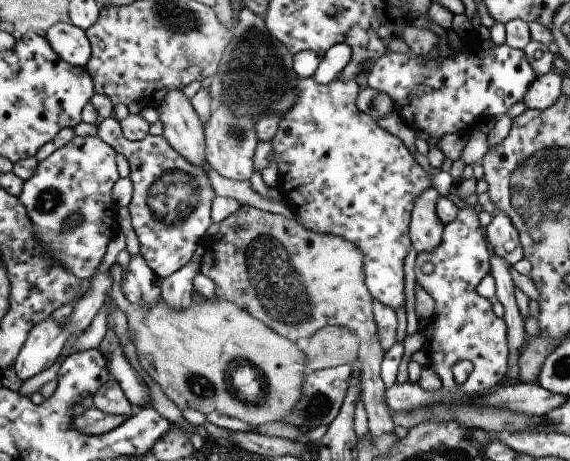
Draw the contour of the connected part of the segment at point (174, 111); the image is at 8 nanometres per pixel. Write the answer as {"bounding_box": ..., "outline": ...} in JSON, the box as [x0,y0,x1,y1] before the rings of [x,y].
{"bounding_box":[156,90,209,178],"outline":[[[169,90],[167,98],[161,100],[156,110],[163,124],[162,135],[165,140],[189,160],[189,164],[199,166],[209,178],[209,170],[205,166],[208,162],[205,156],[205,134],[191,101],[182,90]]]}

